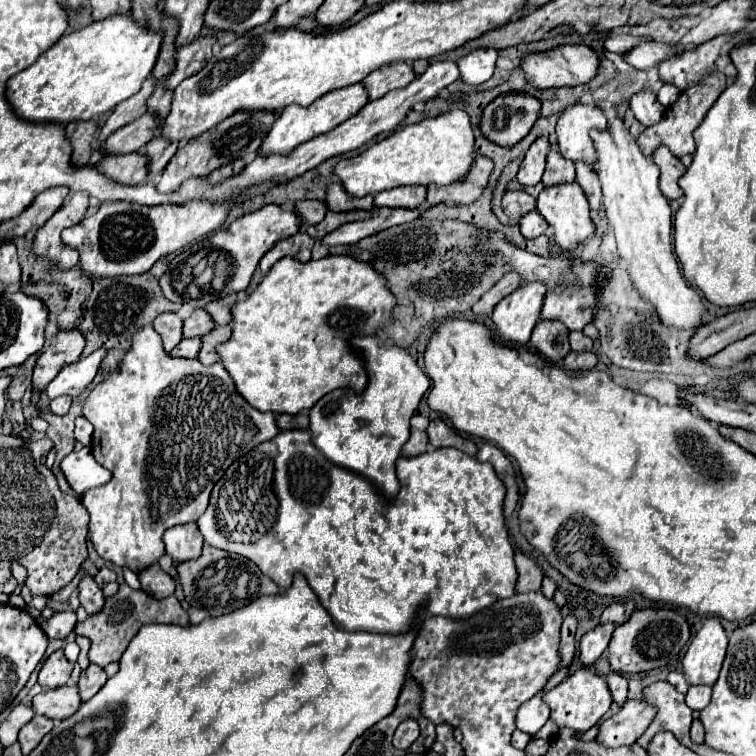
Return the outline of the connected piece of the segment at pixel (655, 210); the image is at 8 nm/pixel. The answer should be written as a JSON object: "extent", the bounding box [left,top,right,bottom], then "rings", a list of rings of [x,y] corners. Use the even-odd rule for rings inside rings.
{"extent":[591,117,707,329],"rings":[[[615,117],[607,131],[593,131],[591,139],[597,149],[595,171],[603,185],[603,205],[609,225],[615,231],[619,255],[627,261],[627,273],[639,291],[639,297],[655,307],[655,313],[665,327],[701,329],[705,325],[707,307],[699,293],[683,279],[671,245],[671,207],[659,189],[659,167],[641,155],[635,137],[625,123]]]}

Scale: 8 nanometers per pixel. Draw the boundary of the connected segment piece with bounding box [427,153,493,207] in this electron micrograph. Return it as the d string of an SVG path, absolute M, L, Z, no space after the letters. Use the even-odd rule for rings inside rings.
M475 155L475 163L471 173L465 181L453 183L453 185L429 185L427 193L427 205L435 207L439 203L447 205L469 205L475 199L479 199L489 183L489 175L493 173L493 161L485 155Z

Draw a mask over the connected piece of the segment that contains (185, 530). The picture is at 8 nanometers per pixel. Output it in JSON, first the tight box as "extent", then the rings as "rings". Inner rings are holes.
{"extent":[163,523,203,563],"rings":[[[197,523],[171,527],[163,535],[163,543],[165,543],[165,551],[173,557],[175,563],[199,559],[203,547],[203,539],[197,529]]]}

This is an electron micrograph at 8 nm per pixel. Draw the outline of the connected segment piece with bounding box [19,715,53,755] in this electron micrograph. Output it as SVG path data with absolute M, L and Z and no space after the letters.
M35 715L21 731L19 731L19 743L21 743L21 751L23 755L29 755L39 741L53 729L53 721L41 715Z

